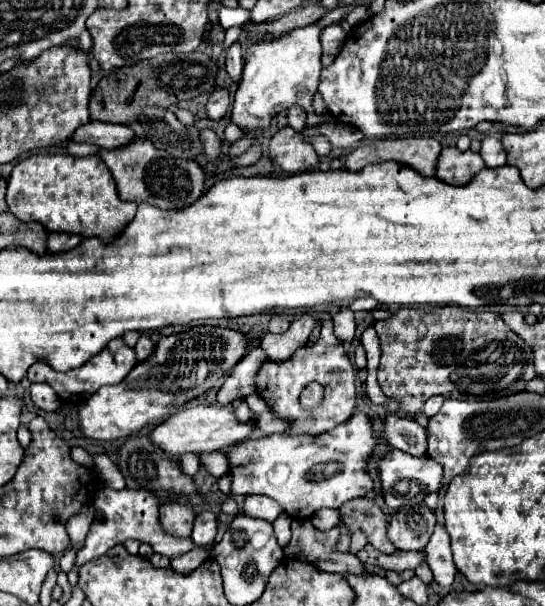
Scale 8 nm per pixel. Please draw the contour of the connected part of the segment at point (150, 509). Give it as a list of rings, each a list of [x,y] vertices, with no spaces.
[[[104,487],[96,493],[96,499],[94,499],[94,507],[98,511],[98,519],[92,523],[90,527],[90,533],[86,537],[86,545],[82,551],[78,551],[78,561],[76,561],[76,567],[68,573],[68,581],[70,581],[70,587],[74,587],[78,583],[78,575],[76,575],[76,569],[90,561],[90,559],[96,559],[96,557],[102,557],[108,549],[112,549],[114,545],[126,541],[126,539],[136,539],[136,541],[142,541],[142,543],[148,543],[152,545],[152,549],[160,555],[166,555],[166,557],[174,557],[174,555],[182,555],[190,549],[194,549],[194,543],[192,539],[176,539],[172,535],[168,535],[166,531],[162,531],[160,527],[160,519],[158,519],[158,509],[160,509],[160,503],[156,499],[154,493],[150,491],[144,491],[144,489],[122,489],[122,491],[114,491],[110,487]]]

